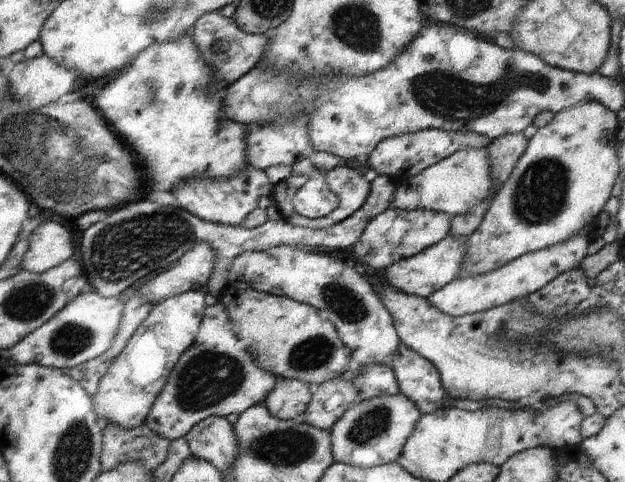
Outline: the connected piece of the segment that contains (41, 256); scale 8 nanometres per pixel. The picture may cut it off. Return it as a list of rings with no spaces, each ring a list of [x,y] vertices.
[[[47,219],[30,234],[29,250],[23,257],[23,270],[42,273],[73,256],[71,232],[63,221]]]

